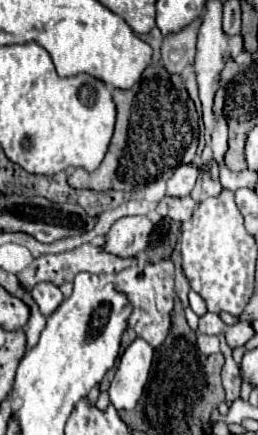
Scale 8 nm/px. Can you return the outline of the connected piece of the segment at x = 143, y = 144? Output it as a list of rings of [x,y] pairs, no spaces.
[[[149,66],[143,72],[141,80],[131,90],[113,90],[113,100],[117,106],[117,124],[109,150],[95,172],[87,174],[85,170],[77,168],[67,178],[71,188],[97,190],[97,192],[111,190],[117,178],[117,182],[127,182],[127,192],[133,192],[135,174],[137,174],[137,190],[139,190],[145,184],[157,180],[163,172],[179,166],[183,158],[185,162],[193,162],[197,150],[197,138],[199,138],[199,126],[197,126],[199,116],[195,112],[191,98],[187,96],[181,76],[169,74],[159,66]]]

